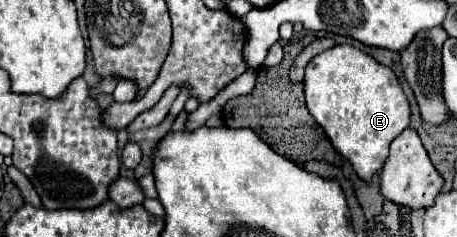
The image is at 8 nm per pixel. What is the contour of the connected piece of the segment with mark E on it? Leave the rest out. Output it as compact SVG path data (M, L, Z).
M336 45L316 55L306 65L304 93L310 115L364 181L382 169L390 143L410 123L410 105L394 71L352 45Z

